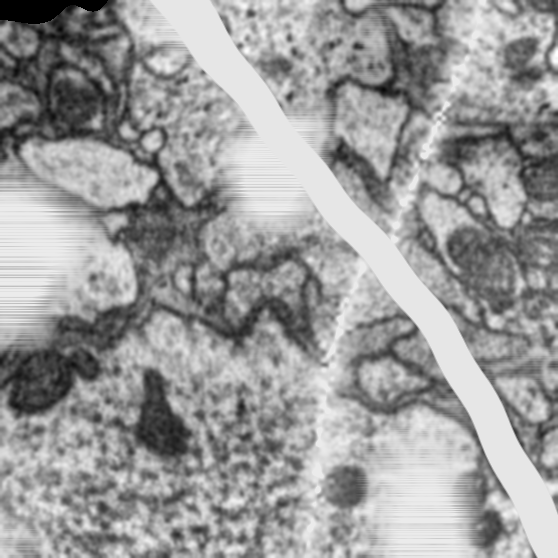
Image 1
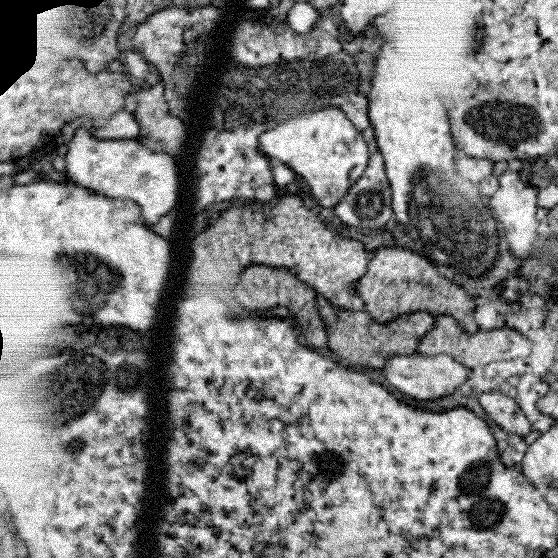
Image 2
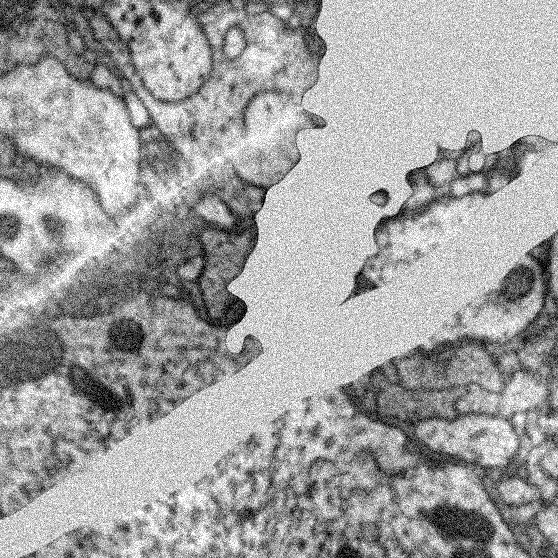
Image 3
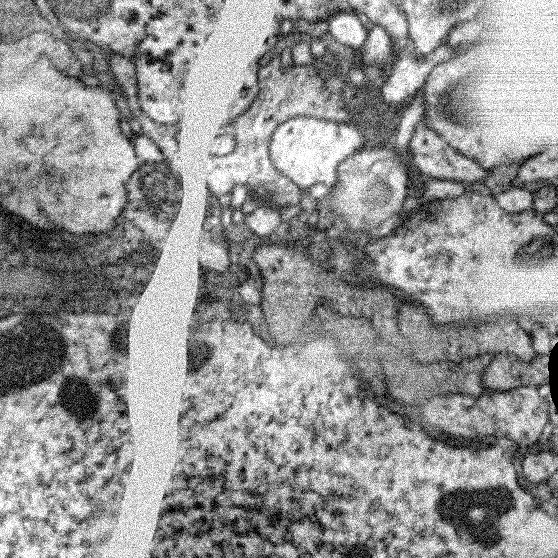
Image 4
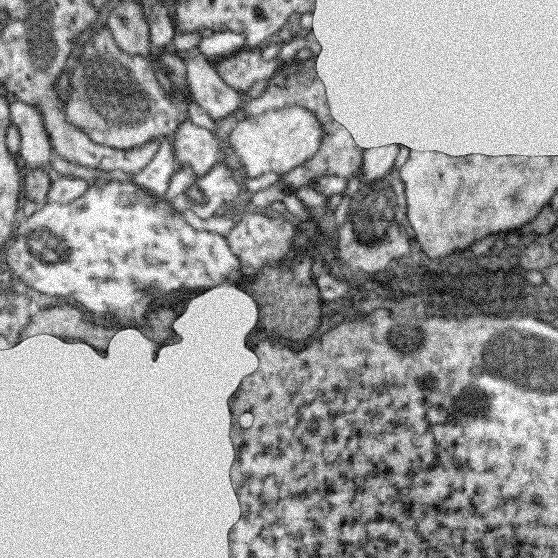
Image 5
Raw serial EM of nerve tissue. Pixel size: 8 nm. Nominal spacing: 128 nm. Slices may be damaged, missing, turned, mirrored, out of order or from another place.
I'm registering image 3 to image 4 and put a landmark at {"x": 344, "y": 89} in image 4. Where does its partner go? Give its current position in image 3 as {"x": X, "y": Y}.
{"x": 308, "y": 59}

